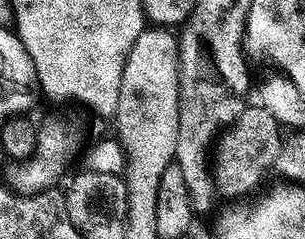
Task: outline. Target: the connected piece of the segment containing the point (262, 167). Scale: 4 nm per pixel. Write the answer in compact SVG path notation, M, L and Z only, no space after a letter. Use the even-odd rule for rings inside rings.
M247 105L241 113L239 119L229 128L226 140L222 143L222 148L216 151L216 189L217 192L227 195L230 199L238 199L241 195L246 195L249 191L254 191L266 179L269 171L273 172L277 168L278 160L282 158L282 144L284 142L284 131L272 113L265 110L261 105Z

